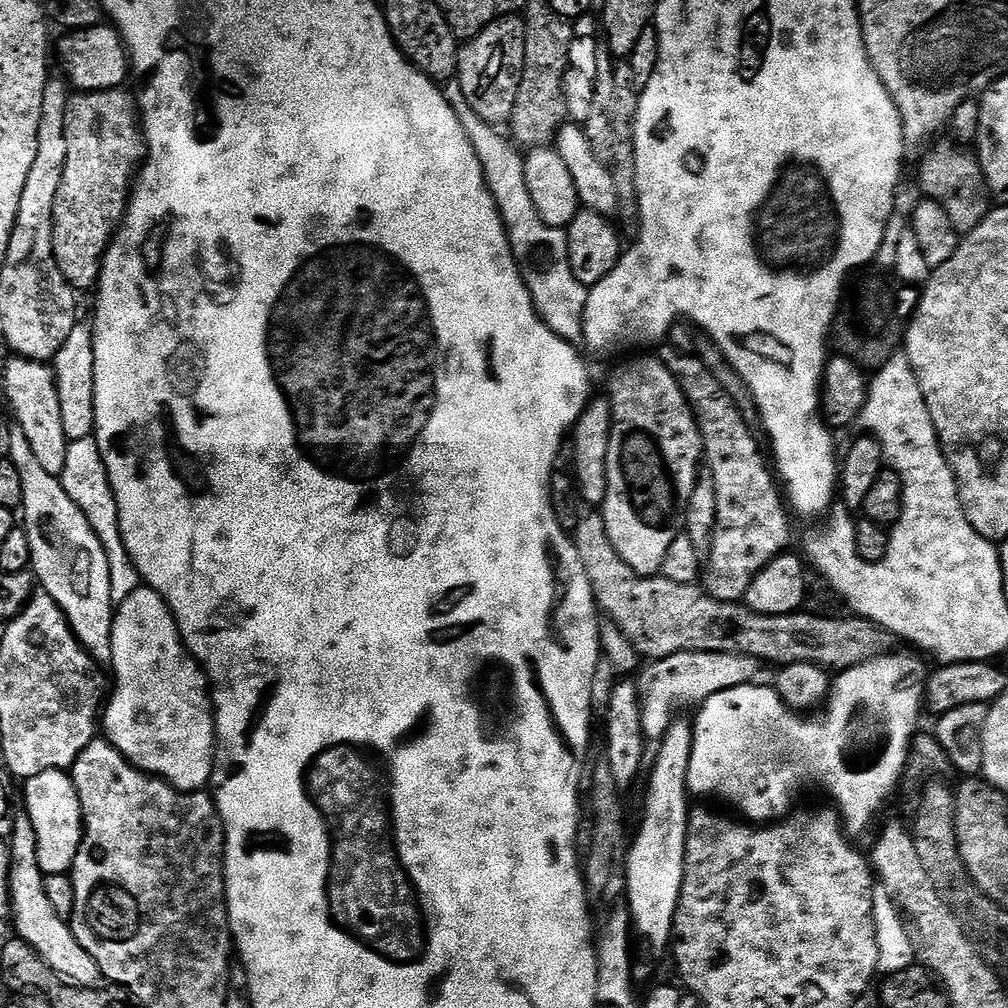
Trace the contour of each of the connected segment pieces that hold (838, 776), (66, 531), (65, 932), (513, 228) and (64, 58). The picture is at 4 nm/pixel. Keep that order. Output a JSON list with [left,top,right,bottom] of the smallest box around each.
[[688,650,926,838],[6,426,114,662],[8,814,102,988],[442,79,589,345],[54,22,130,92]]

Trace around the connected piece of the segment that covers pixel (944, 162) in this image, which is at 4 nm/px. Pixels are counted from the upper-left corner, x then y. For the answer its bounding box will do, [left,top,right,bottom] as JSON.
[920,142,988,233]

